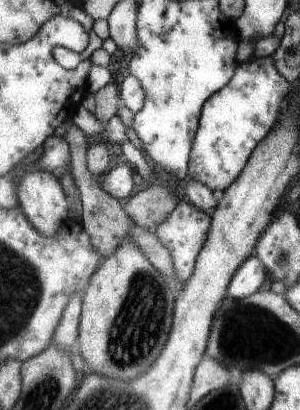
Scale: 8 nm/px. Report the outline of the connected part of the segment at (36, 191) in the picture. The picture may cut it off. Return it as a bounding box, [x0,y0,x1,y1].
[18,169,67,235]

